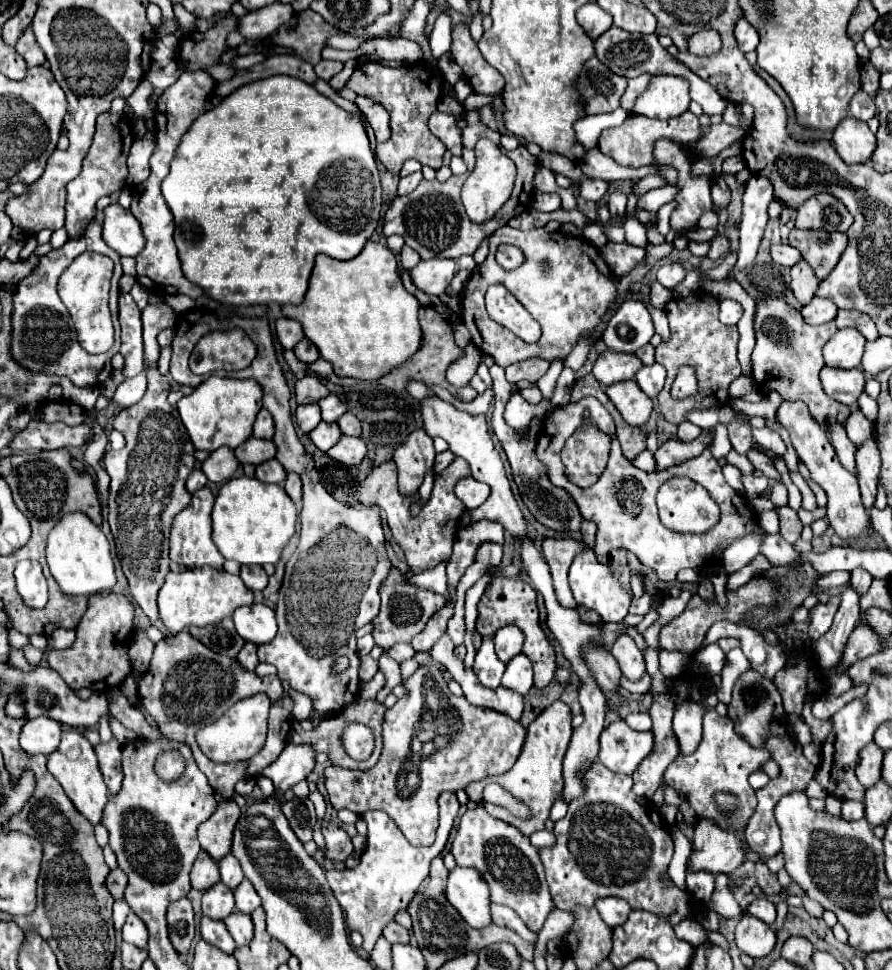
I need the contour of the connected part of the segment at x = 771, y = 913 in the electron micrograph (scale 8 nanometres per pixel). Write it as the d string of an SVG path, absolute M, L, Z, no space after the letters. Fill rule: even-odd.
M757 898L747 906L747 912L759 920L763 920L765 924L773 924L775 922L775 904L769 902L767 898Z

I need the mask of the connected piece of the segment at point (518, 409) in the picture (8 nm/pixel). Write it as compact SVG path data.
M515 392L507 406L505 406L505 422L511 426L511 428L523 428L529 424L529 420L533 416L547 416L551 412L551 404L541 400L537 406L531 406L529 402L523 400L523 396L519 392Z

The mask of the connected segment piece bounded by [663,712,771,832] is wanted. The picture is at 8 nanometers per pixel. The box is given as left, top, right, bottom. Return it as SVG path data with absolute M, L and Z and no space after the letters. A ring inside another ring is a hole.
M707 712L703 718L703 738L701 738L697 750L693 754L679 756L675 762L671 762L671 766L665 770L663 780L671 788L675 788L681 796L685 794L685 798L689 800L691 808L697 812L699 818L713 820L723 830L743 832L745 824L749 822L749 816L755 812L755 806L757 806L755 794L753 794L747 778L749 778L749 774L761 770L763 762L767 762L769 758L771 758L771 752L765 746L761 746L761 748L751 746L735 730L735 722L731 718L721 718L717 712ZM715 792L731 792L743 802L743 812L741 812L739 820L717 818L717 808L713 804Z

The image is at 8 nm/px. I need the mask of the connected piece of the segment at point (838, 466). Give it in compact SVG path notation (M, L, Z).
M785 400L779 410L777 410L777 420L781 422L781 426L785 426L791 434L791 442L793 448L797 452L797 456L803 460L803 464L809 468L811 478L827 492L827 518L829 518L829 526L841 536L841 538L861 538L865 536L865 530L869 526L869 514L861 502L861 494L859 494L859 484L855 474L851 474L849 470L843 468L843 464L839 462L835 448L831 446L825 430L815 422L815 418L811 418L807 406L799 400Z

